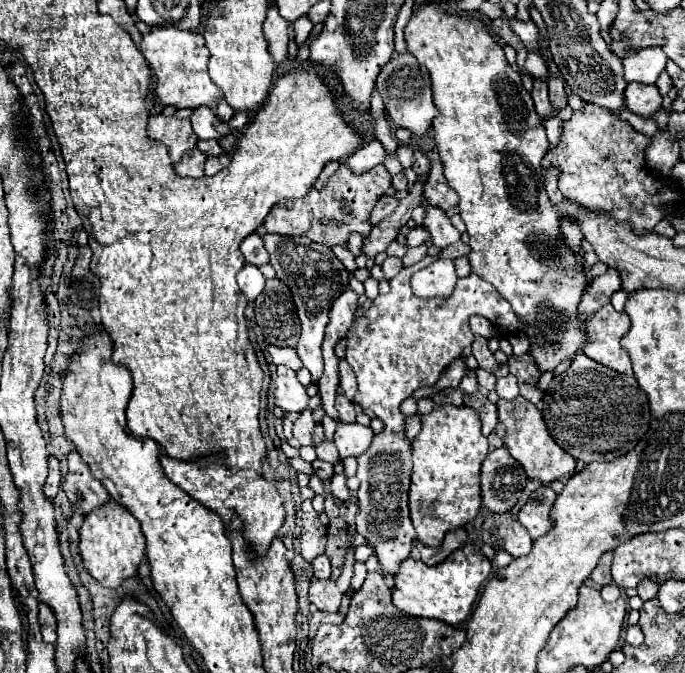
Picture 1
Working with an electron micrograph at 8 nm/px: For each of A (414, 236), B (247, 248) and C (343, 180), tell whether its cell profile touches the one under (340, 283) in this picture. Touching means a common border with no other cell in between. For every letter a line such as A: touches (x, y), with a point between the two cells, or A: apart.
A: apart
B: touches (265, 247)
C: touches (298, 235)

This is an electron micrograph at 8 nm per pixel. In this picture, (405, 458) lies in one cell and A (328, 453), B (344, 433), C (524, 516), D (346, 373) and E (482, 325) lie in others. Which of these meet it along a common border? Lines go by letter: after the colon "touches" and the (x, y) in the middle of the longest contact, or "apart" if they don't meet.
A: apart
B: touches (367, 447)
C: apart
D: touches (355, 377)
E: touches (483, 317)

